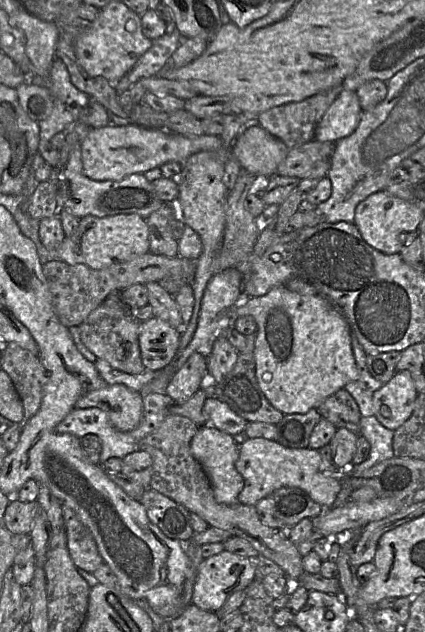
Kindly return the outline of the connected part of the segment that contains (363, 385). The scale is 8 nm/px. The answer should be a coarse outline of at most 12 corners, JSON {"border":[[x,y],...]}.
{"border":[[353,327],[350,337],[360,378],[344,389],[354,398],[362,417],[374,415],[373,394],[382,383],[371,376],[366,352]]}

